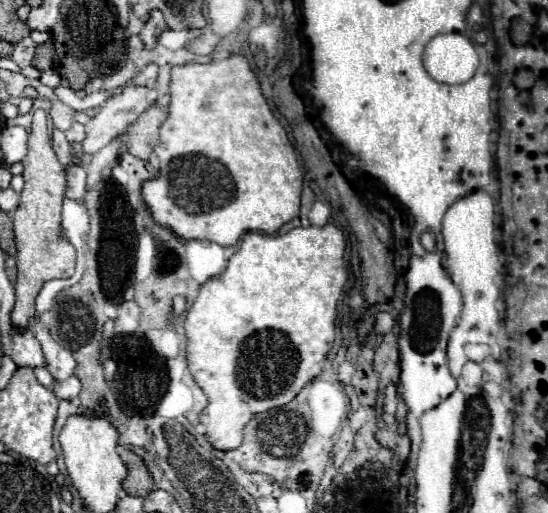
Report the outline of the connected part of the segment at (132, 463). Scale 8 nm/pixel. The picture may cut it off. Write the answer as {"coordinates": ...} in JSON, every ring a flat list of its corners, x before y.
{"coordinates":[[120,450,120,458,128,468,128,478,124,480,124,490,132,496,148,496,154,490,154,480,148,472,148,468,144,466,142,458,136,456,130,450]]}

